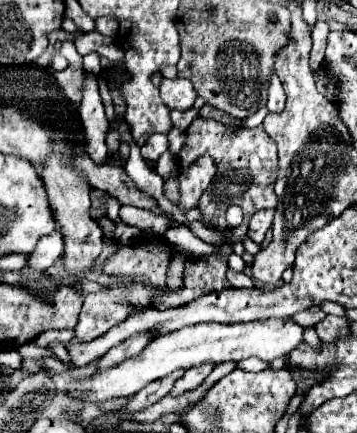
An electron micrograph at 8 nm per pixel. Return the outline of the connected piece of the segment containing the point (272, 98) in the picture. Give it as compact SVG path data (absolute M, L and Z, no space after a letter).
M272 75L270 79L270 91L268 91L268 111L270 113L282 113L284 111L284 105L286 105L286 95L284 95L284 89L282 89L282 83L276 75Z

